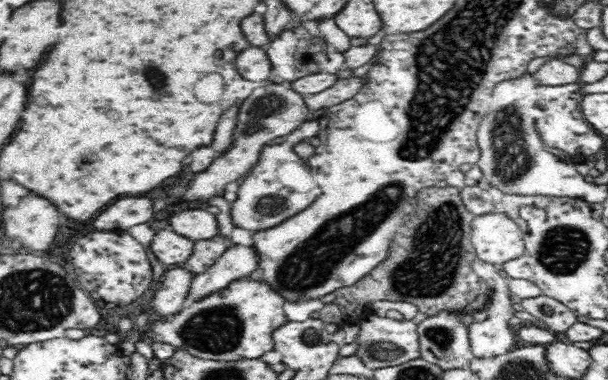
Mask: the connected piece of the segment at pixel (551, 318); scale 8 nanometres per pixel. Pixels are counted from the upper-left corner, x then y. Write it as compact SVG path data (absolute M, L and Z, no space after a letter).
M540 295L533 298L524 298L519 302L523 310L540 320L548 330L556 333L565 333L573 324L576 324L577 314L555 298Z

